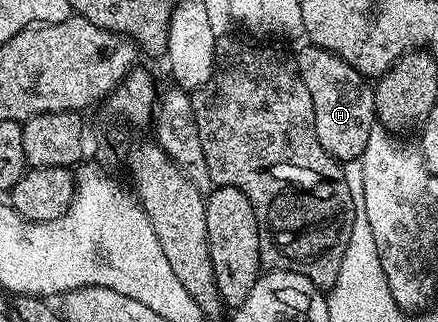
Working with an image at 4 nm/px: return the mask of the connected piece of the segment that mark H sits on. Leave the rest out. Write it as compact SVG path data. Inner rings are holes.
M305 45L295 55L295 62L297 72L303 77L303 85L307 85L307 93L311 93L319 145L323 145L325 152L338 161L360 160L367 149L367 137L371 137L371 129L377 118L370 80L351 69L351 65L343 61L343 57L322 47Z

